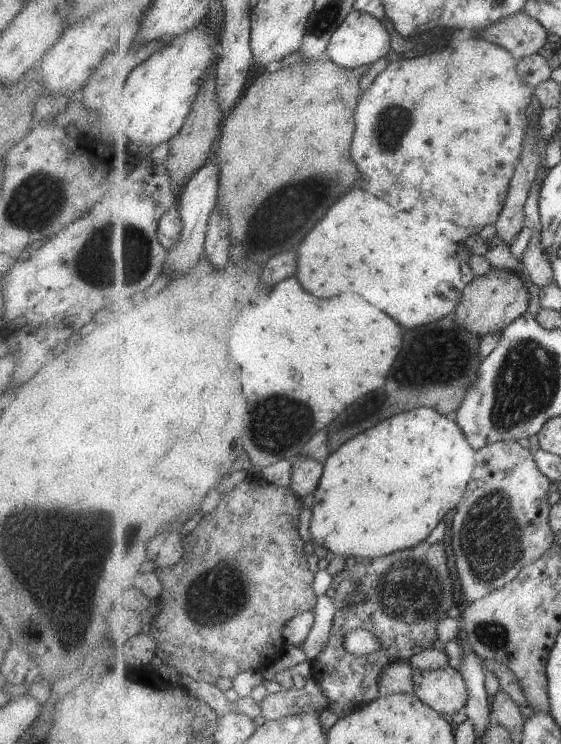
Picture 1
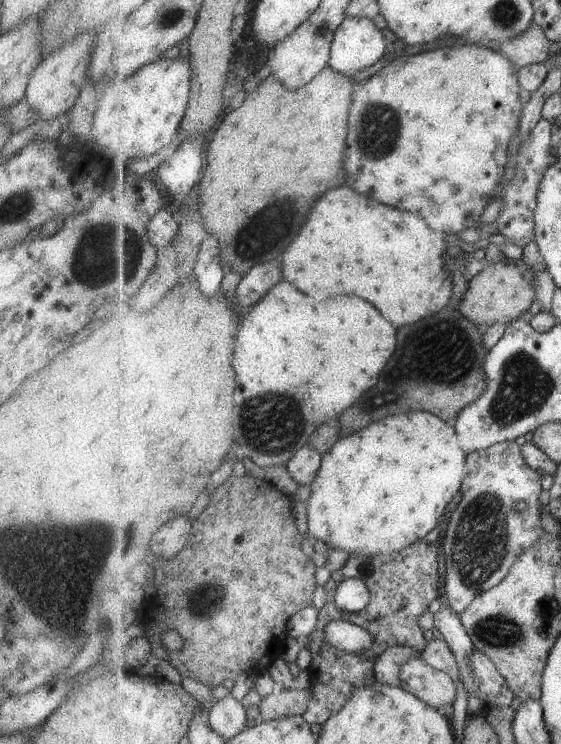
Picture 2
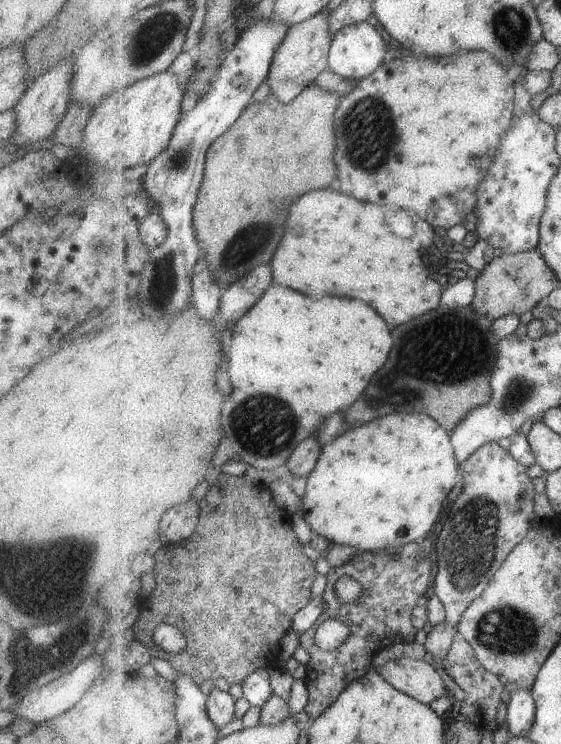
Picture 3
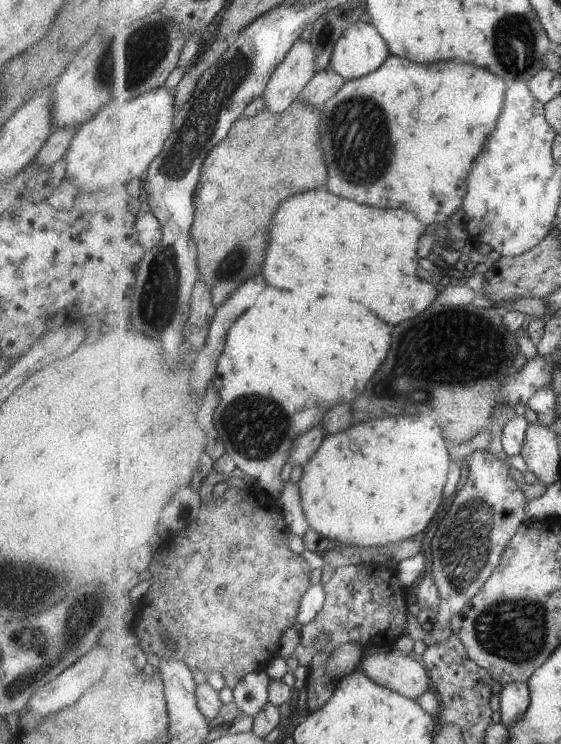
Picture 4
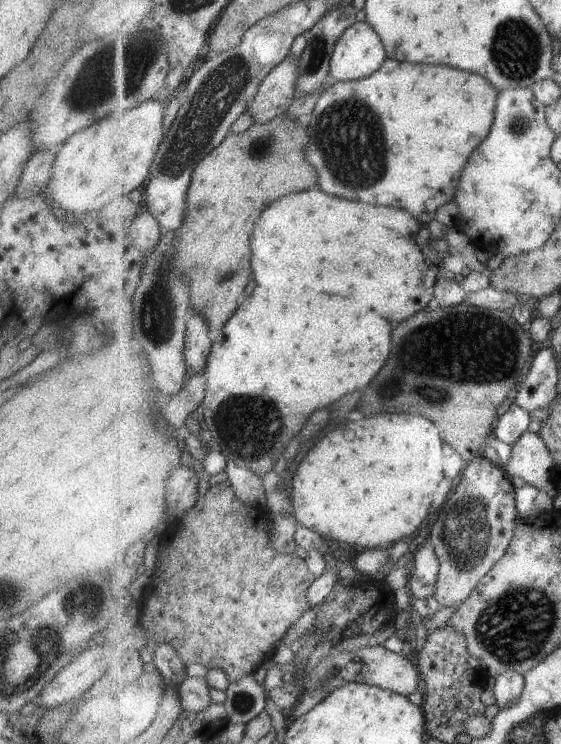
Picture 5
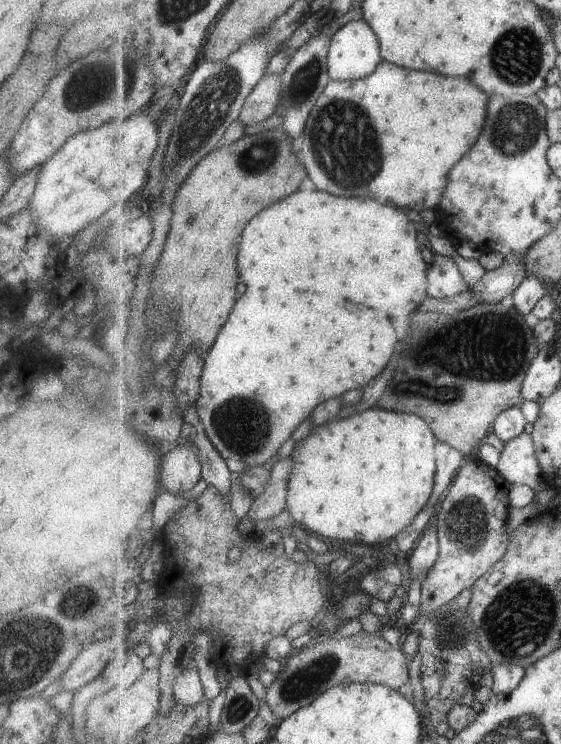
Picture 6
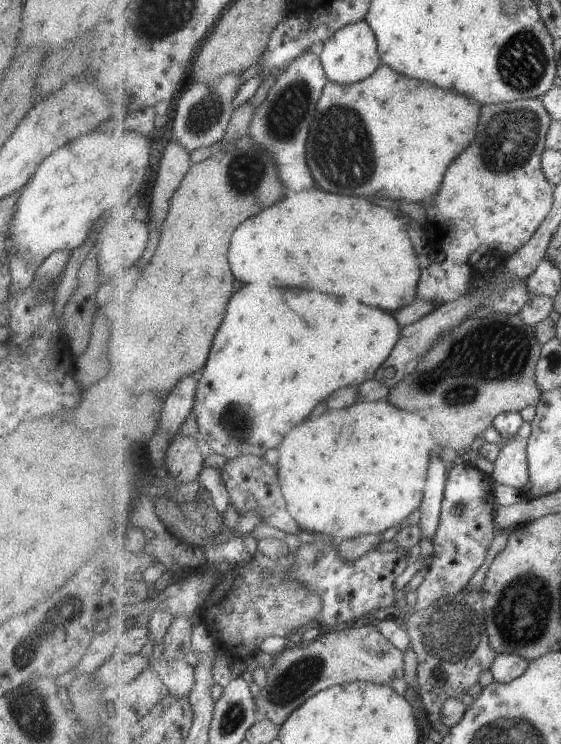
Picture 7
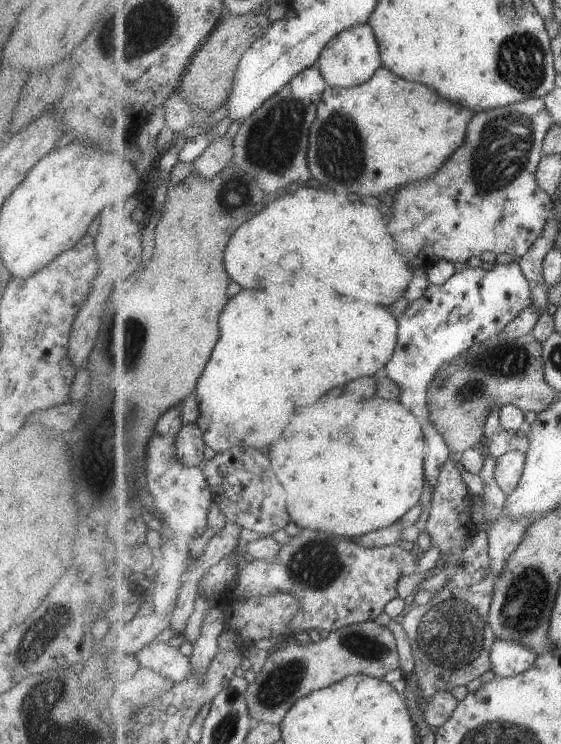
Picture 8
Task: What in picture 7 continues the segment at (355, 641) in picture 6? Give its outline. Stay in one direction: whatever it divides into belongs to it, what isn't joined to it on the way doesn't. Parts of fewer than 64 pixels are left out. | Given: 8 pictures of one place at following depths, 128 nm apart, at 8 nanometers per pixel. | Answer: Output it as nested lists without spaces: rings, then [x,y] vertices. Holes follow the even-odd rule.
[[[366,624],[359,628],[346,625],[343,630],[329,632],[318,640],[311,640],[301,645],[290,645],[281,655],[274,658],[274,663],[267,672],[266,685],[260,688],[256,698],[256,706],[259,716],[272,720],[280,727],[291,714],[302,704],[305,704],[312,696],[326,688],[341,683],[352,683],[355,681],[369,681],[378,685],[390,685],[397,678],[404,678],[406,671],[406,660],[404,652],[396,648],[377,630],[374,624]]]

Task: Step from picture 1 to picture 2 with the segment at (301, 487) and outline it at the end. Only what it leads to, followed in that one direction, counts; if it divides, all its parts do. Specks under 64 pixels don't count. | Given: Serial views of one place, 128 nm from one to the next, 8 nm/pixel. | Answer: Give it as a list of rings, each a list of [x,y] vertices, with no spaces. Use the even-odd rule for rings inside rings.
[[[309,444],[298,450],[286,464],[289,474],[297,484],[308,486],[314,483],[321,467],[322,454]]]

